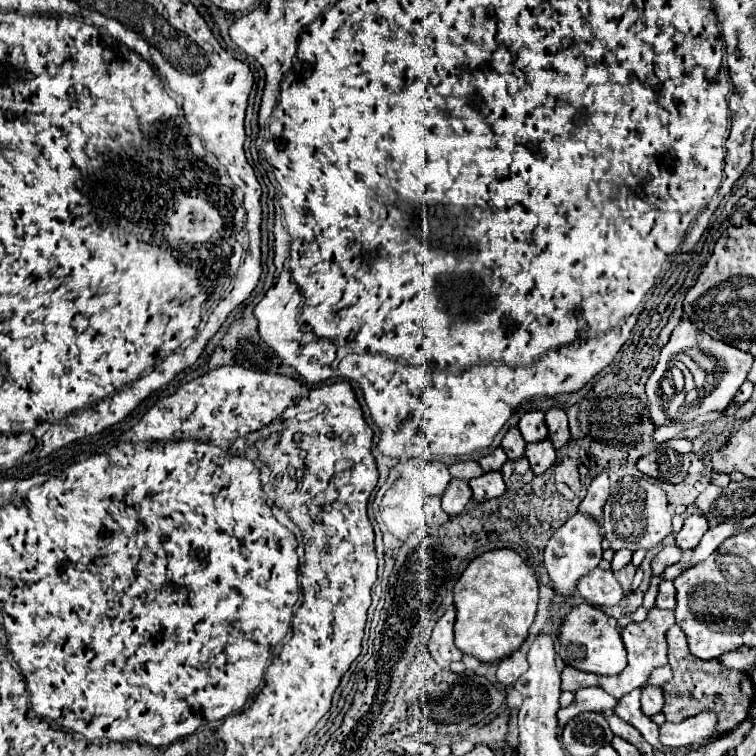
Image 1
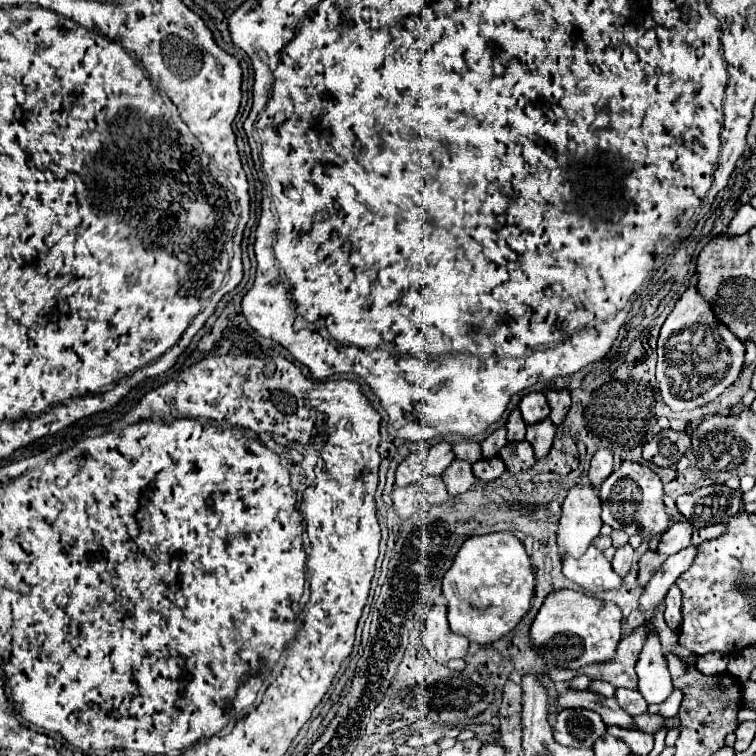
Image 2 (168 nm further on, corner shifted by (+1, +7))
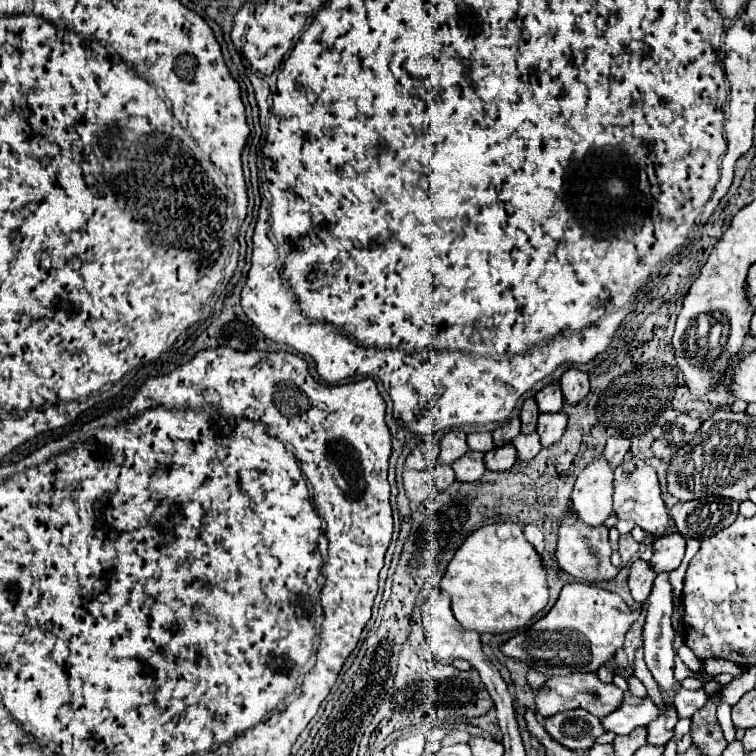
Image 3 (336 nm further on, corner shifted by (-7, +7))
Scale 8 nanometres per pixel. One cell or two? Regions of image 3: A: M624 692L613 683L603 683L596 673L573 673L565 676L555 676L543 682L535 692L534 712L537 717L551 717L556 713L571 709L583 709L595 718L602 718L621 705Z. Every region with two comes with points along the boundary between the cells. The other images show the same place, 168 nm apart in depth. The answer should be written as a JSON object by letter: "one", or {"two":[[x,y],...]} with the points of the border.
{"A":"one"}

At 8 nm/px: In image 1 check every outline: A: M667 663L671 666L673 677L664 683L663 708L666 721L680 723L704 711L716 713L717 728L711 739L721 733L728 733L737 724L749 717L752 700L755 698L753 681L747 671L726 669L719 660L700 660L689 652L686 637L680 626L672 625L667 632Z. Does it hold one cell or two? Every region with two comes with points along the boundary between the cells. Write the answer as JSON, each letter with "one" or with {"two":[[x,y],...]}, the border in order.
{"A":"one"}

